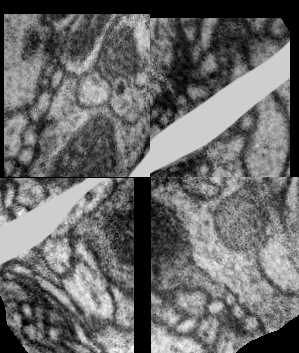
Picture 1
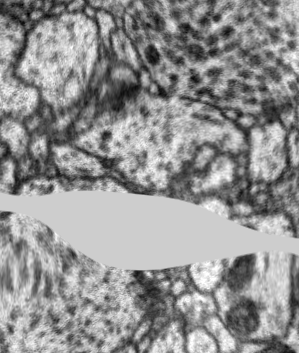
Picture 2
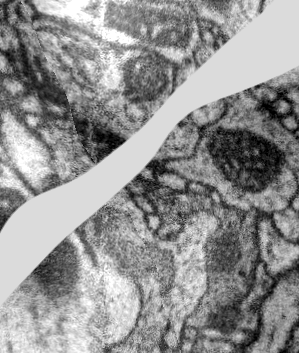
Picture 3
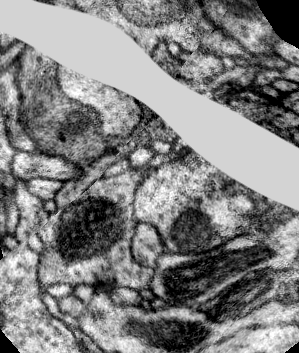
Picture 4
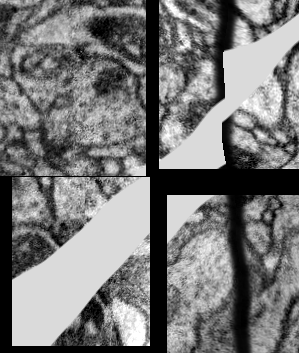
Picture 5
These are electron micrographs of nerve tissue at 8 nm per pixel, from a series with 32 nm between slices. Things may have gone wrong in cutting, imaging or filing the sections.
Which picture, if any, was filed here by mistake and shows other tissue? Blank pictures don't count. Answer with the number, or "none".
2

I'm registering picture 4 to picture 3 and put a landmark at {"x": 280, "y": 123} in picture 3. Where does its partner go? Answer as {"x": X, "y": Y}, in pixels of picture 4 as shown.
{"x": 86, "y": 283}

